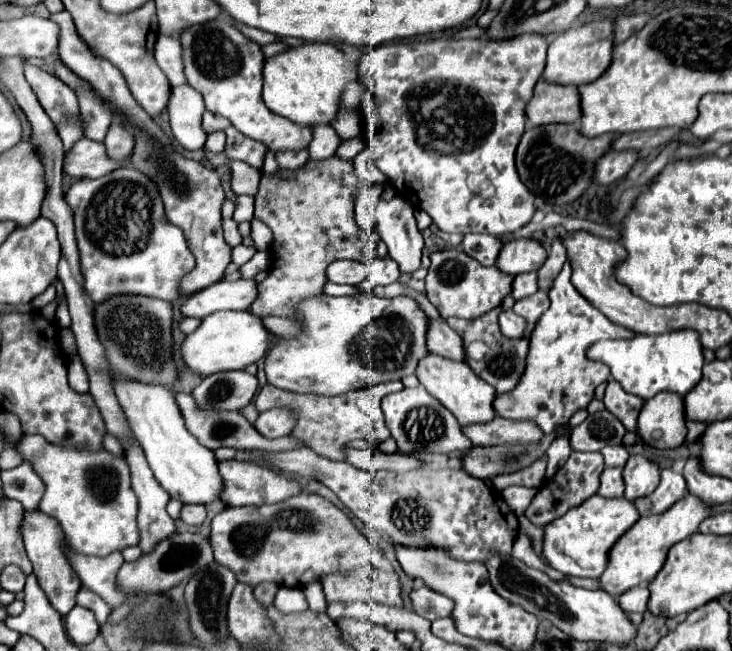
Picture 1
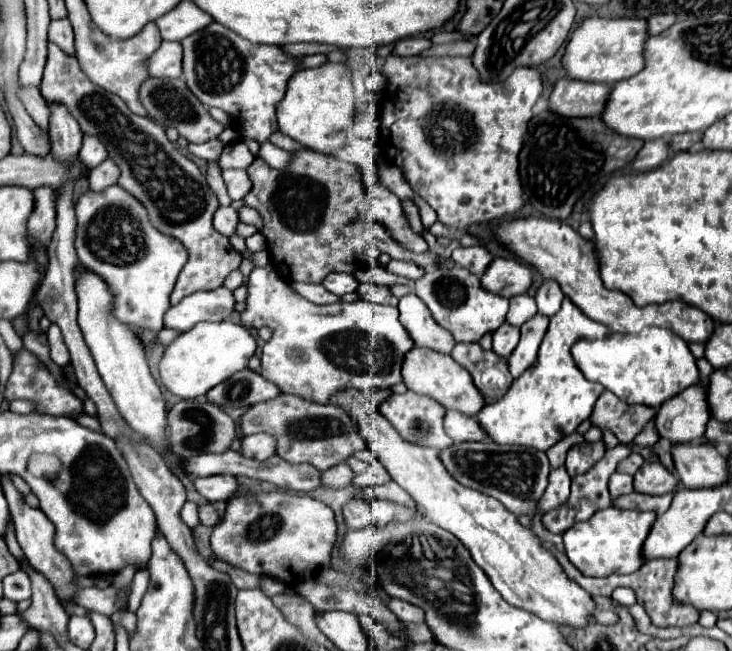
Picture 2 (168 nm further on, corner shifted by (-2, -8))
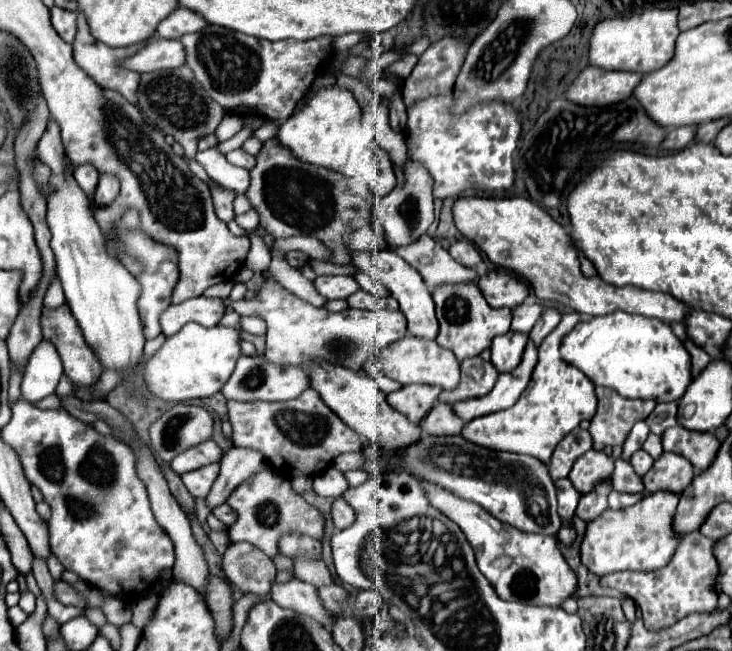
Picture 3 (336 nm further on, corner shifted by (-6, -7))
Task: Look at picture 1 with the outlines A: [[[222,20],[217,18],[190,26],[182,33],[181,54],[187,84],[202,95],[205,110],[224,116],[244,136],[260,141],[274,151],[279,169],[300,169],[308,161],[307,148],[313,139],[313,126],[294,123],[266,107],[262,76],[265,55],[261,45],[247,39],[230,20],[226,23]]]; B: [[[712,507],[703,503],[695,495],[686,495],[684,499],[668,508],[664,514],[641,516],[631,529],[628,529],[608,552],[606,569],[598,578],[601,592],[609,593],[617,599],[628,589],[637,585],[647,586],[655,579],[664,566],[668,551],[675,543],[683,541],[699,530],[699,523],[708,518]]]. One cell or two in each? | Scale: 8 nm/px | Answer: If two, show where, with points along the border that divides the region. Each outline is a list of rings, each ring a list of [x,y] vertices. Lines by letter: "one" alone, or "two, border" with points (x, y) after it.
A: two, border (306, 149), (282, 150), (276, 153)
B: one

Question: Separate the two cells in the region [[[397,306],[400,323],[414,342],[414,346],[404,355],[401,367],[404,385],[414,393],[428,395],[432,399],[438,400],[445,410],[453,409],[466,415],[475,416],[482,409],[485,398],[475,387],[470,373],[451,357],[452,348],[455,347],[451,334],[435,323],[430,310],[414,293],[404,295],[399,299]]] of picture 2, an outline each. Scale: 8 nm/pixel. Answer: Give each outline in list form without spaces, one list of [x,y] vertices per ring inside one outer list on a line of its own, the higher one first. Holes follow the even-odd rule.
[[[411,292],[399,299],[397,306],[400,323],[410,334],[414,346],[451,354],[455,347],[451,334],[435,323],[423,301]]]
[[[412,346],[404,355],[401,367],[402,382],[408,390],[420,395],[428,395],[438,400],[445,410],[453,409],[466,415],[475,416],[484,405],[484,396],[475,387],[470,373],[454,361],[451,354],[435,351],[428,347]]]

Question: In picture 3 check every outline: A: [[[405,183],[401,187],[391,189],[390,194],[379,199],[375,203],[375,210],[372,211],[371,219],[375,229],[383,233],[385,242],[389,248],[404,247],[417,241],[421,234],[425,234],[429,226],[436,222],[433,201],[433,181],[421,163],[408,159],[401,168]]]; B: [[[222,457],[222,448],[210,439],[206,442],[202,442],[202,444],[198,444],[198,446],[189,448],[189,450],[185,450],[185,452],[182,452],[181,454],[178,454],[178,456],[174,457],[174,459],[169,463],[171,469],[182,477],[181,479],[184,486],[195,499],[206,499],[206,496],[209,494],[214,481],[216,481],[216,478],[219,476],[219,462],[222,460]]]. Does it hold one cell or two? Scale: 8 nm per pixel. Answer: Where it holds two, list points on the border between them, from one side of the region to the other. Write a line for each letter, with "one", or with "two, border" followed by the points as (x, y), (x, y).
A: one
B: two, border (218, 463), (209, 463), (197, 469), (186, 471), (181, 476)

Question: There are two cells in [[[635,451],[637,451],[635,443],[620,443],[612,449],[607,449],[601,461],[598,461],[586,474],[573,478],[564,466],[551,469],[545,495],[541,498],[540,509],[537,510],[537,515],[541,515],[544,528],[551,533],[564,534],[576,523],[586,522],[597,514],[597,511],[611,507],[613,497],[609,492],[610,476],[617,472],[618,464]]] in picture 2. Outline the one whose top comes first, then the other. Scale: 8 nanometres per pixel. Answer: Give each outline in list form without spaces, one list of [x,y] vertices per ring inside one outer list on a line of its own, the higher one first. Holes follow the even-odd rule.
[[[620,443],[612,449],[607,449],[601,461],[598,461],[586,474],[571,478],[571,492],[568,502],[564,503],[561,507],[541,515],[541,522],[544,528],[551,533],[564,534],[566,530],[570,530],[570,527],[576,523],[586,522],[588,519],[591,519],[593,515],[597,514],[597,511],[611,507],[613,497],[610,496],[609,492],[610,476],[612,476],[614,472],[617,472],[618,464],[635,451],[637,451],[635,443]]]
[[[565,467],[551,469],[549,474],[549,483],[545,495],[541,498],[540,509],[537,515],[543,515],[545,512],[561,507],[568,502],[571,492],[571,477]]]

